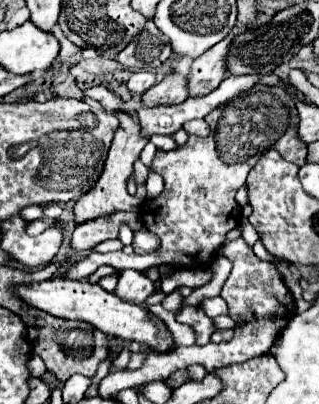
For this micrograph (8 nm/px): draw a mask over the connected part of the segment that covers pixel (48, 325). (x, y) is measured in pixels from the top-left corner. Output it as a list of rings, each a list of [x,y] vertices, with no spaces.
[[[21,306],[21,308],[23,310],[19,310],[19,316],[23,316],[23,322],[27,326],[39,326],[43,330],[43,334],[39,334],[39,338],[33,342],[33,354],[43,358],[47,372],[51,374],[51,378],[55,382],[63,384],[73,374],[83,374],[87,378],[95,376],[99,364],[107,358],[107,352],[109,352],[109,342],[103,332],[99,332],[97,328],[93,328],[91,324],[85,324],[85,322],[55,318],[41,310],[31,310],[31,308],[25,310],[25,306]]]

